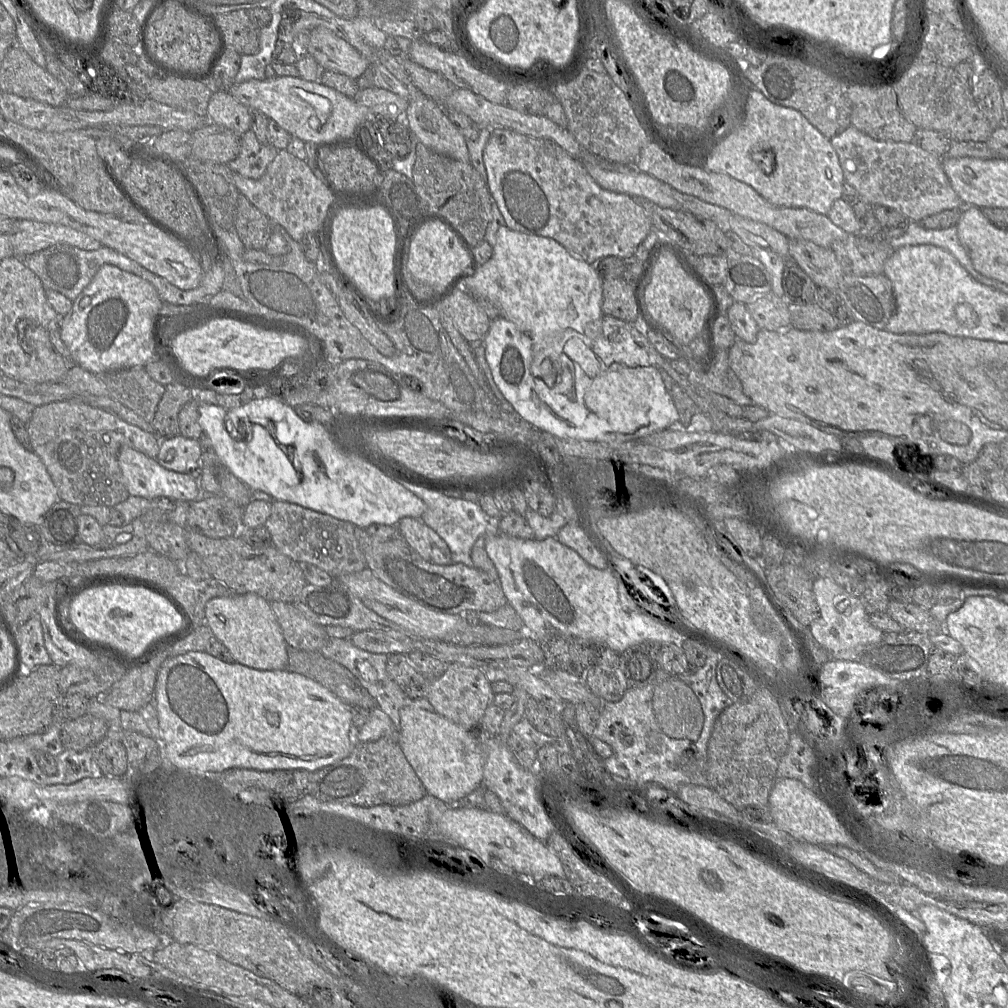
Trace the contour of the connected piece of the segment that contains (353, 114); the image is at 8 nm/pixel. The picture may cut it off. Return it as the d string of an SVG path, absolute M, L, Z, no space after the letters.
M276 76L265 80L251 79L239 84L234 83L228 92L249 109L259 110L269 119L274 120L291 136L297 137L304 142L315 143L315 148L354 140L356 127L366 120L374 119L371 111L367 107L357 104L353 98L346 97L319 81L307 81L300 77Z

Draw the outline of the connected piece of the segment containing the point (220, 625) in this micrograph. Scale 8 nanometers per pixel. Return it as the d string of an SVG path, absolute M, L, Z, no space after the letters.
M246 593L213 598L205 605L205 624L214 638L230 651L235 662L259 670L286 669L288 646L270 602L263 597Z

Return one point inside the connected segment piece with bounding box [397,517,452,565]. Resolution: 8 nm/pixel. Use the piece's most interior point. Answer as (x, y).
(420, 537)

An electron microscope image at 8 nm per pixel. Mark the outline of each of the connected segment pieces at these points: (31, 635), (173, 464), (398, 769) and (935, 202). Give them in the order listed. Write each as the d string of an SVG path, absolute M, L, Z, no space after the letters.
M32 616L24 624L13 629L13 635L20 652L19 676L28 675L40 666L52 664L44 645L43 628L37 616Z
M178 434L161 439L156 460L168 470L185 473L186 468L197 466L201 455L202 450L199 440L186 438Z
M382 737L373 742L356 743L347 757L314 772L311 794L322 801L370 807L406 805L420 800L427 791L397 740Z
M852 125L830 142L838 155L845 181L859 192L862 200L872 205L892 207L911 221L964 206L943 170L941 158L914 143L879 141Z

